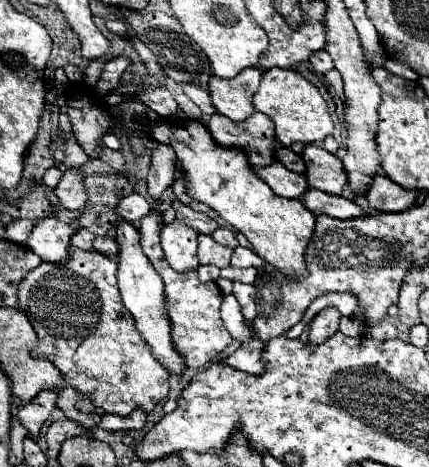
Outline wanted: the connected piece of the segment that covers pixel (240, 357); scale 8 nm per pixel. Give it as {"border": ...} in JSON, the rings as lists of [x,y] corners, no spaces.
{"border":[[[253,338],[249,344],[243,344],[237,352],[227,356],[225,362],[229,366],[233,366],[235,370],[241,370],[247,374],[261,374],[261,370],[263,370],[263,362],[259,360],[261,348],[263,346],[261,346],[259,338]]]}

